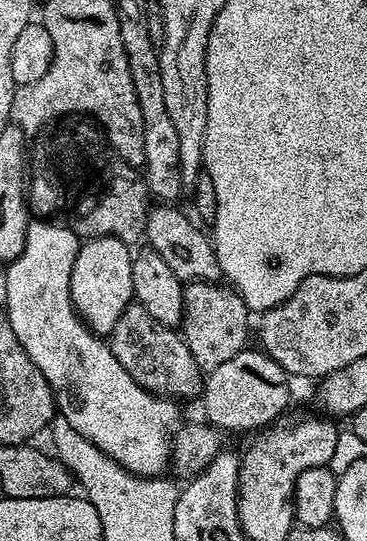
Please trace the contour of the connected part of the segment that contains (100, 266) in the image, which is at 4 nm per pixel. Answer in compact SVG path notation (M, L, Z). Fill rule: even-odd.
M116 235L88 239L80 246L73 261L69 289L75 312L100 337L110 336L117 317L133 302L133 251Z

